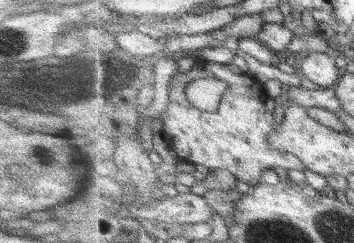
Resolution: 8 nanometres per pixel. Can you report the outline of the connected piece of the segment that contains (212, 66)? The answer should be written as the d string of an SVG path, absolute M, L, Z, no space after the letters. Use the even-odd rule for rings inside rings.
M208 61L207 64L201 69L197 65L189 72L176 75L170 84L171 103L169 107L163 110L162 117L164 119L163 135L165 140L169 143L169 148L172 148L179 155L180 159L192 162L197 165L204 165L210 172L217 171L217 169L227 169L231 171L239 181L244 181L251 188L263 182L263 172L267 170L274 170L277 167L283 167L291 171L297 169L300 171L307 171L308 167L304 161L287 151L279 151L277 147L273 147L271 143L271 134L273 130L279 126L275 115L267 109L267 91L264 89L264 84L253 77L249 77L249 73L237 75L231 71L229 64L221 64ZM201 73L207 73L209 77L216 77L223 81L229 82L229 91L225 93L222 105L215 113L209 111L201 111L195 107L187 95L187 88L191 82L201 79Z

